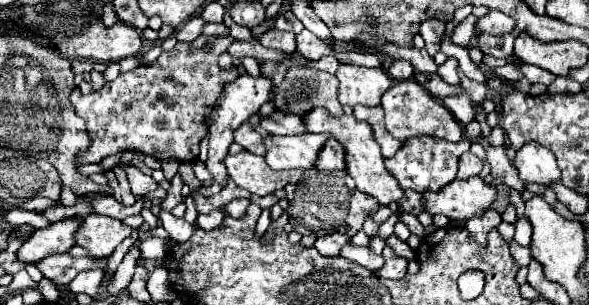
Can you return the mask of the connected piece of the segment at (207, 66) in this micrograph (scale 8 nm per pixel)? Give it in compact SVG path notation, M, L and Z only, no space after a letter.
M230 34L198 36L190 44L178 42L174 50L162 52L160 58L148 68L138 66L136 70L122 72L116 80L106 82L100 90L96 90L88 96L84 96L78 88L74 88L74 92L70 94L70 102L74 104L76 114L80 118L84 118L86 130L90 136L90 148L86 148L86 152L82 152L82 156L78 156L78 166L100 162L102 158L106 158L110 154L120 154L120 152L128 152L128 150L146 152L148 156L152 156L156 160L170 160L170 158L176 158L182 162L196 160L198 144L206 136L204 116L212 110L212 106L222 90L222 84L228 84L230 80L236 80L239 76L236 67L231 69L232 71L227 71L218 66L218 56L224 54L232 42L236 42L236 40Z

